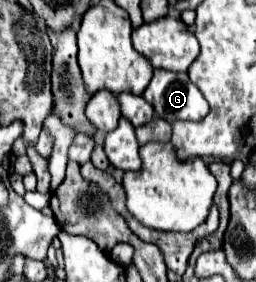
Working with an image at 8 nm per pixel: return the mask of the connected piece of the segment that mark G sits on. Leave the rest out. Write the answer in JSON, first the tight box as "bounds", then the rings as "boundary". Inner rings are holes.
{"bounds":[142,70,208,122],"boundary":[[[154,70],[154,78],[150,80],[148,88],[142,94],[152,106],[154,112],[164,118],[166,122],[174,120],[200,120],[208,114],[208,102],[200,94],[198,86],[190,82],[186,72],[170,72],[170,70]]]}

